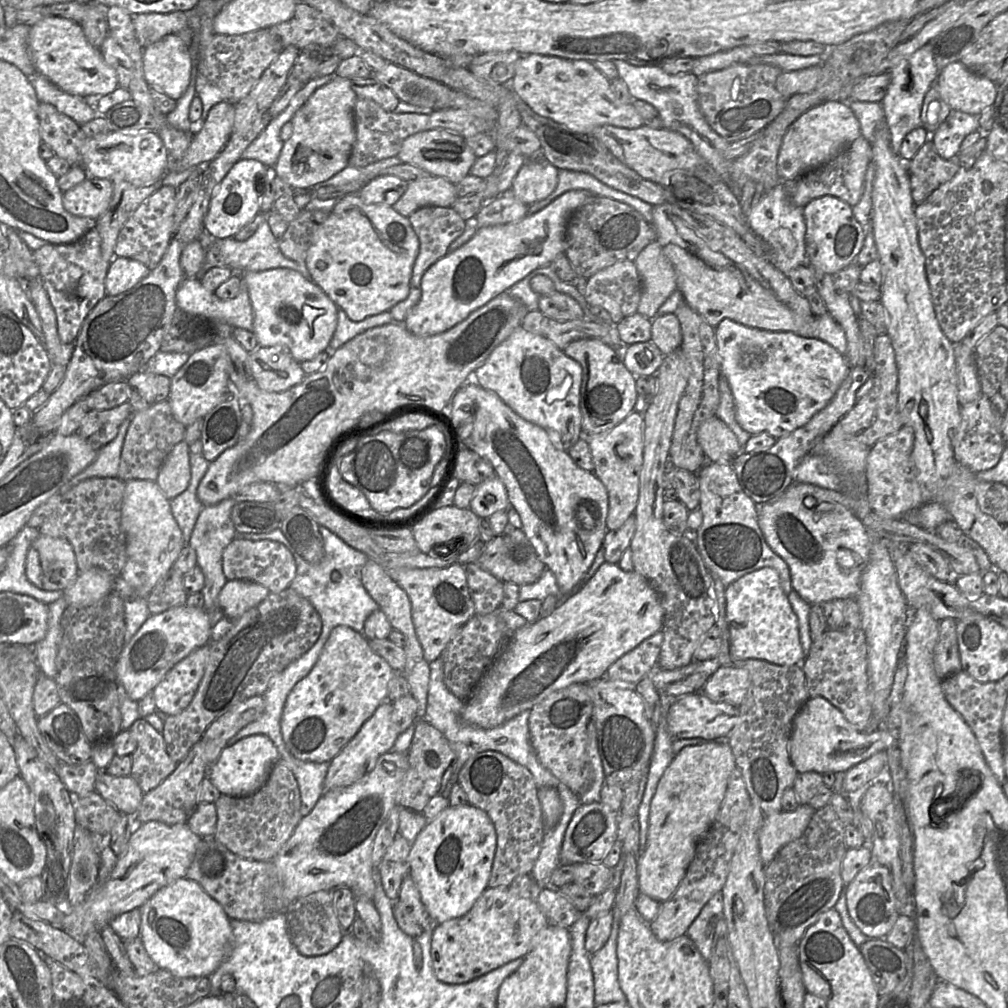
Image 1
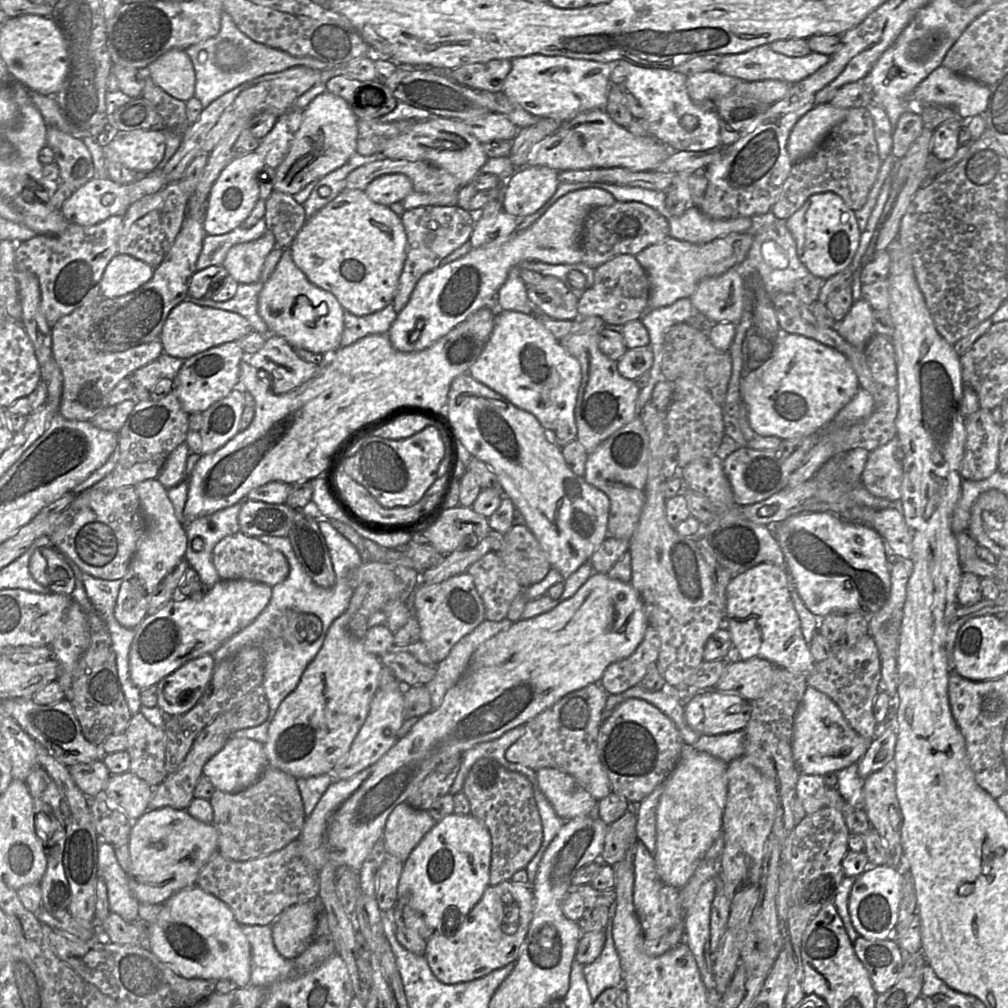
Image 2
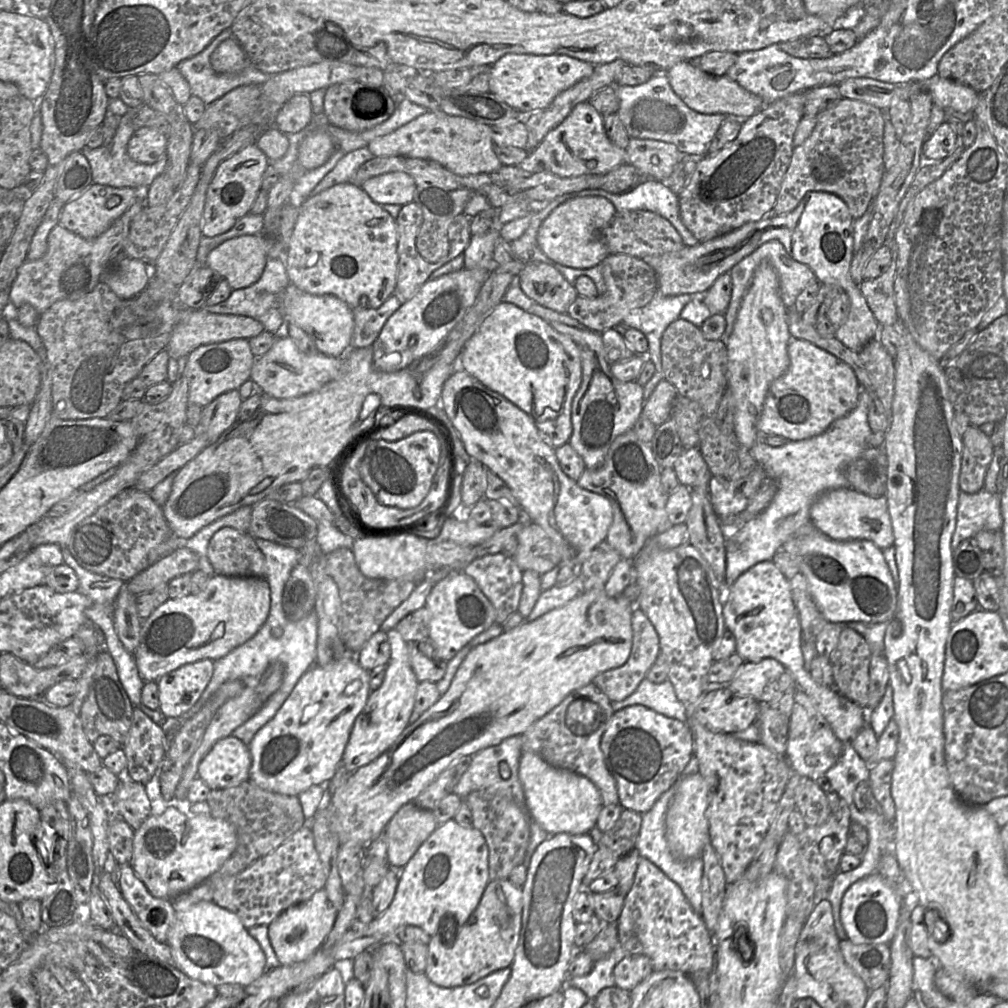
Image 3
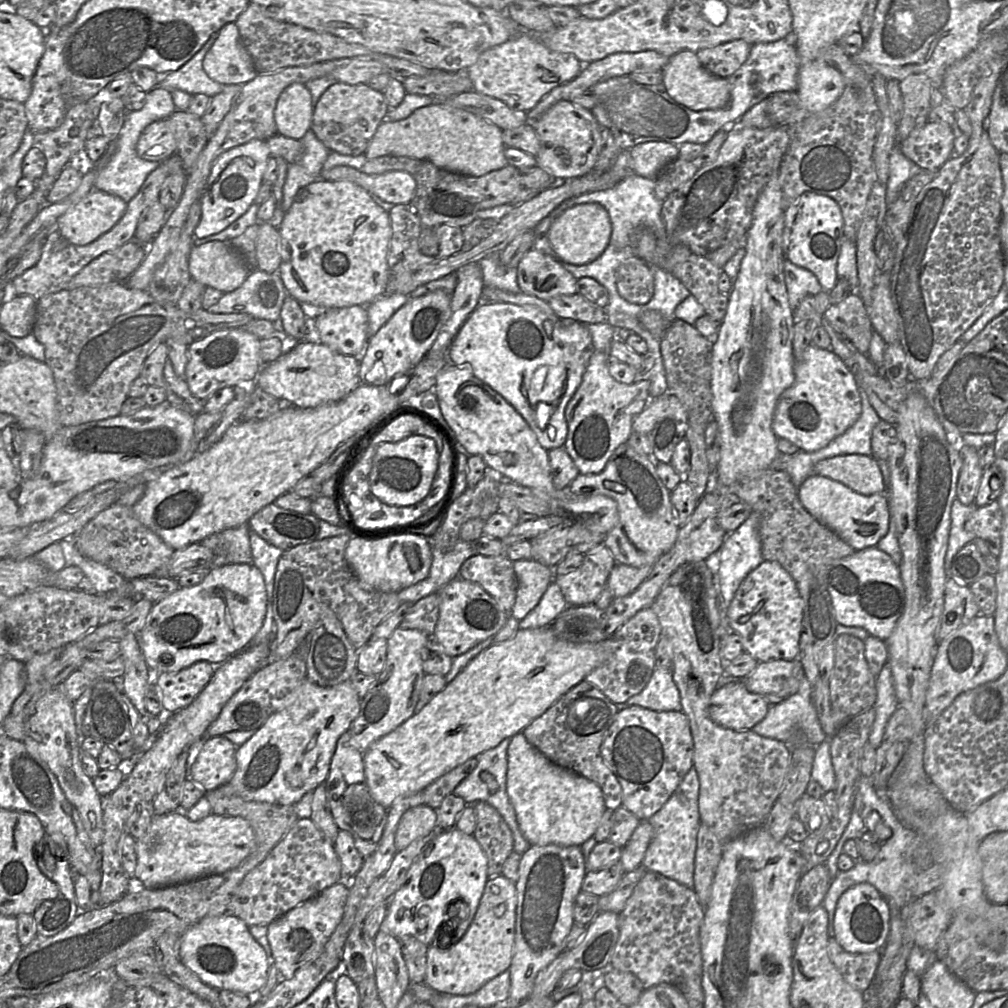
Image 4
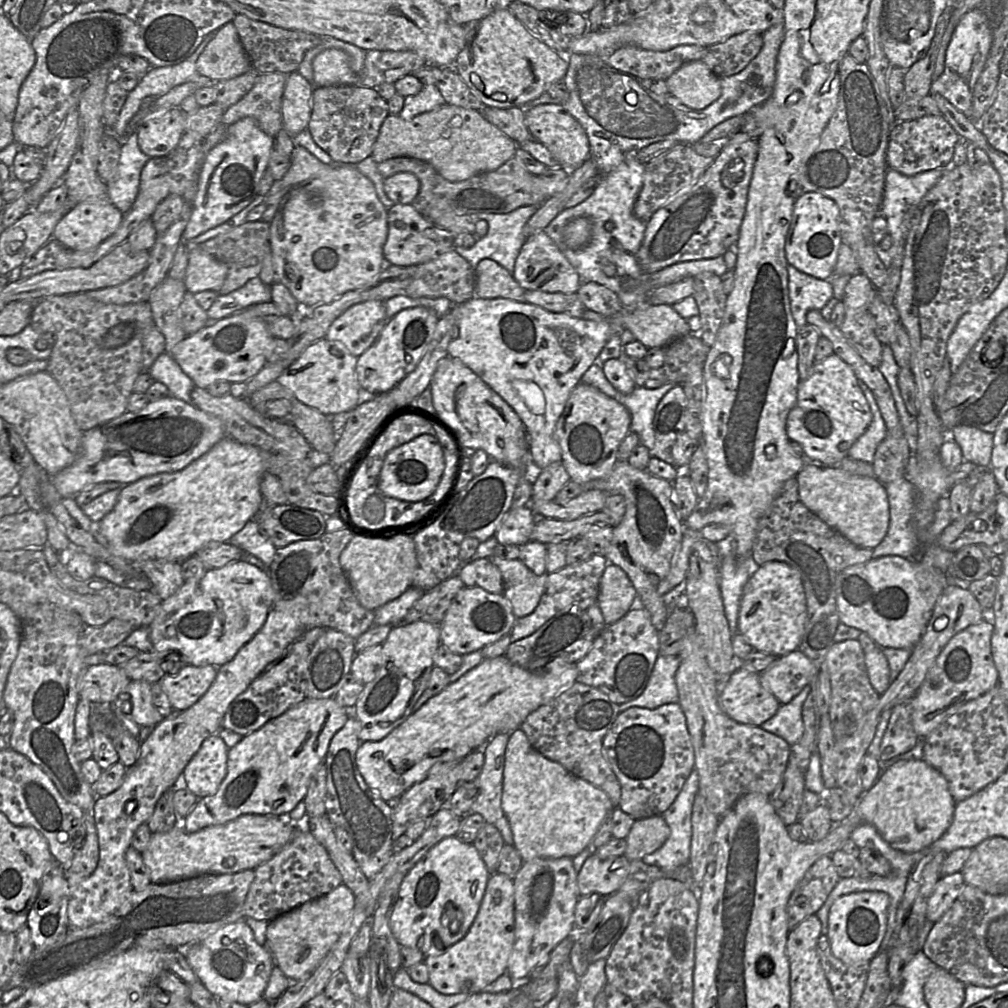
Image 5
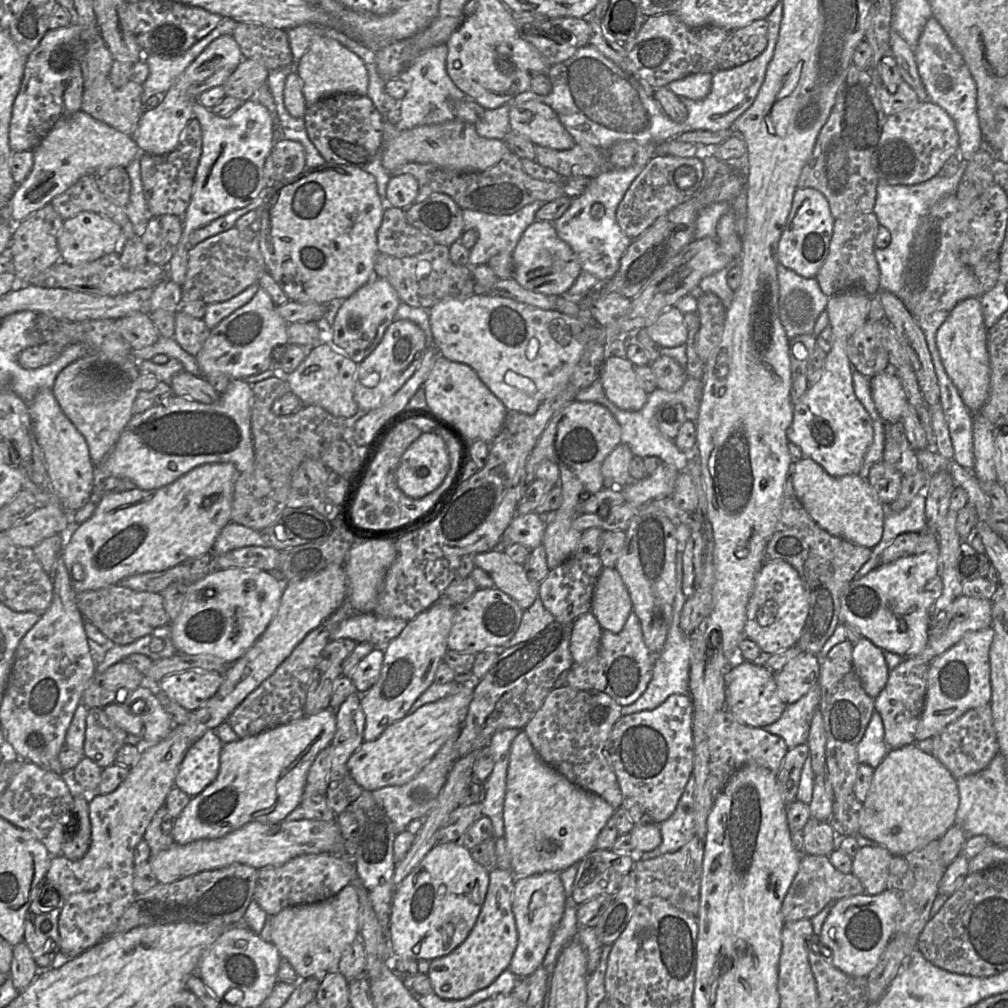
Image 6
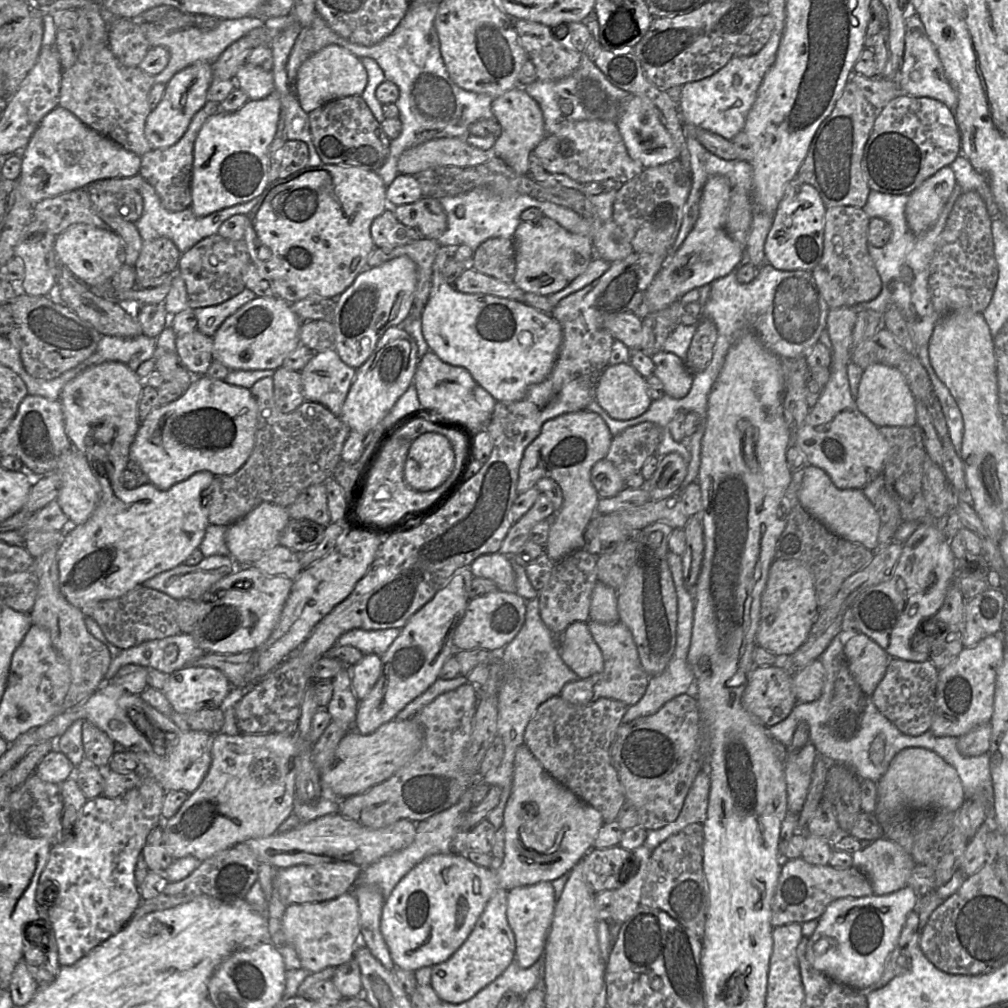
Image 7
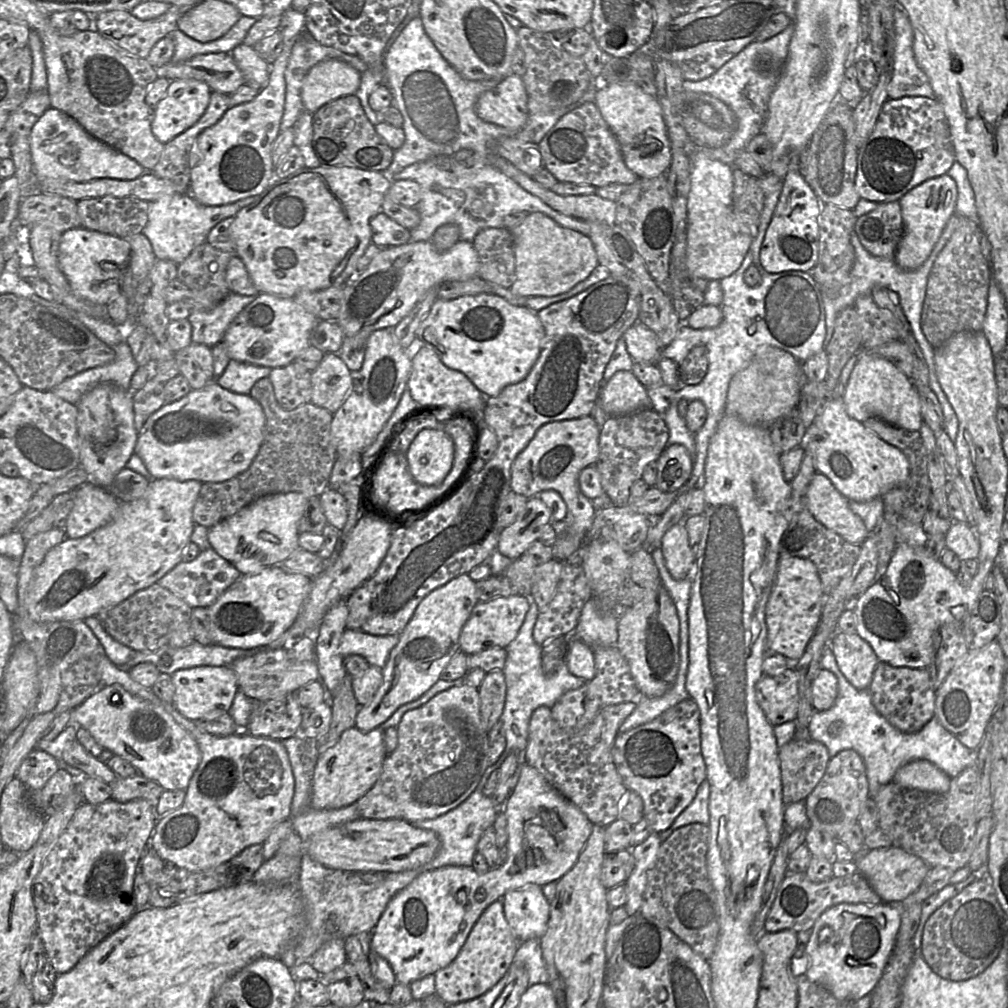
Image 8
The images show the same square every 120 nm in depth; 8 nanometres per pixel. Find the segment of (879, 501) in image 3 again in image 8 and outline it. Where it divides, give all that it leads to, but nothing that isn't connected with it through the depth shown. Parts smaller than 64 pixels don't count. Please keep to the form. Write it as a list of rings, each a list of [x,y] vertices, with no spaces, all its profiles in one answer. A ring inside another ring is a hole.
[[[818,471],[809,485],[807,503],[809,511],[818,522],[840,535],[847,542],[861,545],[869,536],[861,517],[850,509],[849,500],[835,488],[827,476]]]

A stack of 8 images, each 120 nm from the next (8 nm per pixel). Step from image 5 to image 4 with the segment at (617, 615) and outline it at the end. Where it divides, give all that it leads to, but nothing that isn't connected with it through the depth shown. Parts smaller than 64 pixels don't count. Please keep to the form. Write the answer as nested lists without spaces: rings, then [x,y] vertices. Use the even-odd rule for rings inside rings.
[[[616,563],[610,571],[606,586],[614,598],[632,593],[651,572],[652,566],[634,567]]]

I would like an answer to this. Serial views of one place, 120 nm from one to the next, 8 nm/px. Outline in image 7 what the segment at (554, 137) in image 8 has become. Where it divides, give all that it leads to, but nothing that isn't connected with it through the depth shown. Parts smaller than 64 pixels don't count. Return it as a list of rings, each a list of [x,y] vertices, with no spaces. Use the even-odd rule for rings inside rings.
[[[581,120],[566,125],[557,133],[547,134],[533,152],[546,172],[566,175],[580,185],[604,180],[624,184],[644,170],[629,156],[616,122],[609,120]]]

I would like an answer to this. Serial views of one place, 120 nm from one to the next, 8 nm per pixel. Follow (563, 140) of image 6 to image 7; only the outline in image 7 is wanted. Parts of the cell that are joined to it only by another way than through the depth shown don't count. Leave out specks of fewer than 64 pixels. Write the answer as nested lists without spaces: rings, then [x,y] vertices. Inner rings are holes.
[[[516,85],[502,95],[495,97],[491,108],[502,129],[492,151],[516,173],[529,174],[529,155],[547,136],[539,104],[525,92],[522,86]]]

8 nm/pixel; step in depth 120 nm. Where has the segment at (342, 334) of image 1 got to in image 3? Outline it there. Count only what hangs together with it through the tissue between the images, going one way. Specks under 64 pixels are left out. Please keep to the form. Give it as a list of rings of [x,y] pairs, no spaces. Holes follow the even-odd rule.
[[[393,294],[376,309],[353,309],[354,331],[351,339],[351,348],[372,346],[386,321],[404,302],[406,301],[402,301],[400,297]]]

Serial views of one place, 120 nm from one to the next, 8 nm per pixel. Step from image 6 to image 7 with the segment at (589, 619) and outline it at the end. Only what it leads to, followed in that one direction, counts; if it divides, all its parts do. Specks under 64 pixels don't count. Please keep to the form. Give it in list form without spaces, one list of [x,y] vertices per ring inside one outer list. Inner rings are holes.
[[[573,622],[561,634],[560,657],[580,679],[603,670],[603,657],[587,622]]]

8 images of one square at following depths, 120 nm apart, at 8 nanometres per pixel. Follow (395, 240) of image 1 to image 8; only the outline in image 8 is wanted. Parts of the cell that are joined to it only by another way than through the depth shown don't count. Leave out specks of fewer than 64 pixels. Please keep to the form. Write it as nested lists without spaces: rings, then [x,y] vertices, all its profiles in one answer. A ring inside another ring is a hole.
[[[347,166],[303,167],[284,178],[276,178],[256,201],[234,216],[231,236],[234,255],[244,263],[259,293],[295,298],[302,291],[324,290],[344,284],[356,272],[356,264],[372,243],[370,221],[382,211],[393,180],[385,173]]]

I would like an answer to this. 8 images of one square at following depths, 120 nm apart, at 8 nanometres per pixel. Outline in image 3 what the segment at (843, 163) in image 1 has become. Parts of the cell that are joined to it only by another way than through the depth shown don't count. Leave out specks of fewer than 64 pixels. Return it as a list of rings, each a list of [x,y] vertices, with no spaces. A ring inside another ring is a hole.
[[[842,98],[837,103],[816,115],[816,124],[810,136],[793,148],[789,167],[783,177],[775,205],[774,215],[783,215],[794,210],[803,197],[812,191],[832,193],[848,206],[853,219],[860,218],[876,197],[885,173],[883,161],[883,131],[886,115],[879,108],[859,100]]]

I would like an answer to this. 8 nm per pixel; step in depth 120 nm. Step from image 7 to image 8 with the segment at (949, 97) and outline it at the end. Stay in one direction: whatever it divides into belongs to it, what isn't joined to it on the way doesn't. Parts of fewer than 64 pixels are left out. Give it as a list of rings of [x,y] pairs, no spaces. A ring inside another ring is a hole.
[[[899,7],[894,11],[894,49],[889,55],[885,48],[877,48],[871,45],[870,41],[863,42],[860,45],[859,56],[865,56],[873,61],[878,71],[885,70],[890,66],[891,80],[887,87],[888,99],[899,99],[905,96],[923,96],[935,99],[934,91],[931,87],[927,75],[918,66],[913,52],[913,29],[907,13]]]

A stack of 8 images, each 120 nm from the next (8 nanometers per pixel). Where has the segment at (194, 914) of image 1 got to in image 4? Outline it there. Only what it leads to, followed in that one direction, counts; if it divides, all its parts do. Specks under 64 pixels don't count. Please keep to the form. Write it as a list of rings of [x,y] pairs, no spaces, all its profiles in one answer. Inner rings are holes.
[[[232,914],[205,917],[181,936],[180,960],[208,986],[249,995],[259,993],[268,975],[263,947],[252,937],[249,926]]]

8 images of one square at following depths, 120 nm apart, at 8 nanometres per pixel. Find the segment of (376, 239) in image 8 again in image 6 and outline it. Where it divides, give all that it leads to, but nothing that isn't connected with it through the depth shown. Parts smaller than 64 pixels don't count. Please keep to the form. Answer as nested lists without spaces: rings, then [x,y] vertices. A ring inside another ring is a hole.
[[[389,206],[383,213],[377,231],[377,246],[380,253],[394,257],[410,257],[431,251],[435,240],[409,224],[405,209]]]

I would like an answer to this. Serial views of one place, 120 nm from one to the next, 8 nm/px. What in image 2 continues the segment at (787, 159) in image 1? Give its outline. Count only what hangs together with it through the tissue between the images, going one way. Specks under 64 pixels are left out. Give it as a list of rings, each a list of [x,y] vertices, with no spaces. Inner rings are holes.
[[[823,103],[804,114],[793,127],[787,151],[793,163],[811,155],[822,144],[831,129],[843,121],[847,108]]]

